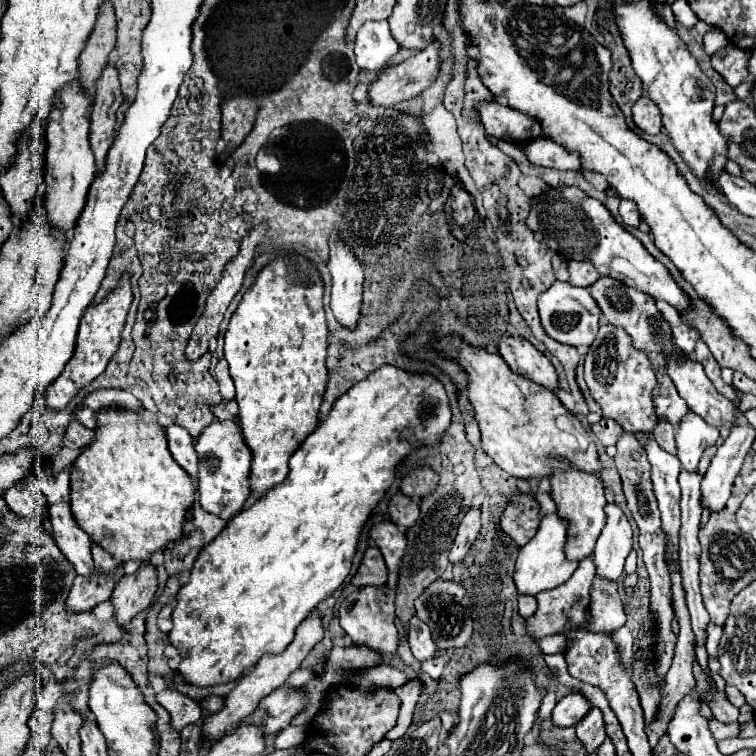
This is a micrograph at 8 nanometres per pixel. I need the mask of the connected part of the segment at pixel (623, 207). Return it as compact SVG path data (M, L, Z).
M623 199L621 205L619 205L619 215L621 215L623 223L629 225L629 227L639 227L639 223L641 223L641 215L639 215L639 211L635 209L635 203L633 203L633 201Z

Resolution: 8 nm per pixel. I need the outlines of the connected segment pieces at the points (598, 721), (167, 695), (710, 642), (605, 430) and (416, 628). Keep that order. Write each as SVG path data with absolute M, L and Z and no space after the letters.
M593 707L591 713L587 713L587 717L577 723L577 737L581 739L587 753L593 753L605 741L605 721L599 709Z
M165 689L157 695L157 701L161 707L165 707L171 715L171 725L173 729L181 731L183 727L195 723L199 717L201 717L201 707L189 699L189 697L183 697L181 693L173 691L173 689Z
M715 623L707 625L707 653L711 657L717 657L717 647L719 647L719 637L721 637L721 627Z
M603 417L599 423L591 425L591 429L593 429L595 437L601 441L601 445L603 445L603 447L615 445L615 443L617 443L617 439L623 435L623 429L621 429L615 421L605 419L605 417Z
M417 617L411 619L409 647L413 649L413 655L415 655L417 661L427 661L427 659L437 655L437 645L431 637L431 629Z

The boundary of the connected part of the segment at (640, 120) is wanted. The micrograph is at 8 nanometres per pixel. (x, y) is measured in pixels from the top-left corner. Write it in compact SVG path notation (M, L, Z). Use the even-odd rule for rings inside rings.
M641 97L633 105L633 123L649 135L657 135L663 129L661 117L659 117L659 107L653 101L647 101L647 97Z

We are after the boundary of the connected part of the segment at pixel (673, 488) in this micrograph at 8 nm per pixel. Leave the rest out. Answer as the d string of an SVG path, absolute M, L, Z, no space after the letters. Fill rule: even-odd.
M651 437L645 445L645 453L649 457L649 463L653 467L651 479L655 497L659 501L661 511L661 529L665 533L665 561L667 565L675 565L679 571L679 529L681 529L681 509L679 509L679 459L667 451L663 451L655 439Z

